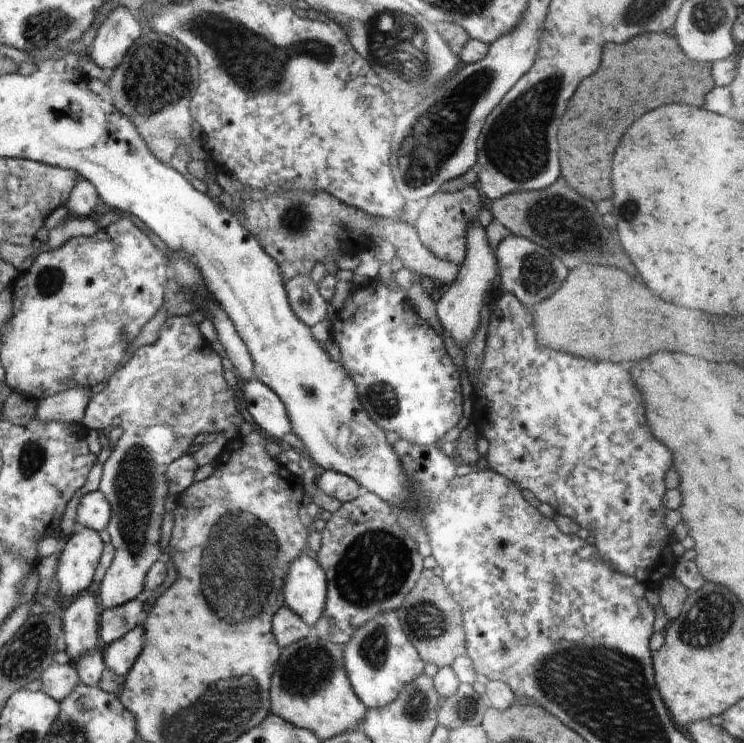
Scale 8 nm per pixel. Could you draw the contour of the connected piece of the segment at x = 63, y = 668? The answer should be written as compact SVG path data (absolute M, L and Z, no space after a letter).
M52 664L39 678L41 690L45 695L63 702L79 682L79 674L72 664Z

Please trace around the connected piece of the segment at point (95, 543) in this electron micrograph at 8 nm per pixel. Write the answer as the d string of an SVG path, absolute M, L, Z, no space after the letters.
M79 526L59 553L56 580L65 605L88 590L103 553L103 542L95 530Z

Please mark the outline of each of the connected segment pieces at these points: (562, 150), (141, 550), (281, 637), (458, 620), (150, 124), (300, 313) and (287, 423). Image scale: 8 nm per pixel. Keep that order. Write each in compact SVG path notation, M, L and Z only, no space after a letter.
M642 34L626 44L603 44L600 66L594 74L580 81L557 132L561 176L570 188L592 202L612 198L612 154L626 126L656 106L668 106L664 94L672 94L674 102L702 106L705 94L715 87L711 65L690 60L677 39L666 34Z
M171 315L161 326L155 343L139 347L127 364L114 371L108 384L93 396L87 404L82 424L101 433L120 417L120 426L124 430L114 445L106 462L99 483L99 491L111 506L111 517L106 526L114 554L111 565L100 584L100 600L106 609L114 609L134 600L145 590L145 578L148 569L160 560L160 534L162 516L165 513L164 501L169 490L165 472L178 457L186 455L192 440L199 434L210 438L226 434L228 440L240 436L240 424L243 418L236 410L235 389L224 378L221 358L212 349L212 345L199 331L199 324L188 315Z
M286 605L274 613L271 625L280 648L313 634L311 626Z
M423 569L414 588L396 612L406 638L426 664L432 663L438 668L450 667L456 657L467 654L461 608L451 597L442 578L432 574L430 569Z
M148 30L144 32L124 56L122 64L117 66L106 84L106 97L129 119L133 120L138 132L149 146L149 149L165 164L169 165L179 143L192 140L192 117L189 111L192 95L199 85L199 62L197 58L183 44L174 37L158 34Z
M295 276L285 283L285 287L294 314L308 328L327 318L329 303L322 298L312 276Z
M257 379L244 382L244 396L253 421L272 438L282 438L292 432L292 423L285 404L278 395Z

